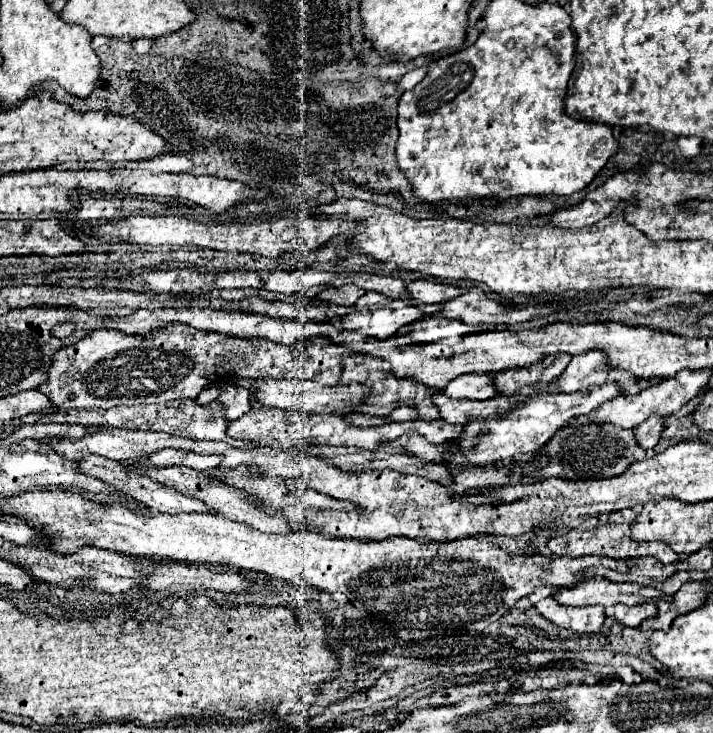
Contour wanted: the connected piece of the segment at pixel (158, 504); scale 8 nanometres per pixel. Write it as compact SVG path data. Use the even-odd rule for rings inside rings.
M92 455L84 461L80 461L80 471L114 485L118 491L122 491L128 497L144 503L146 507L150 507L156 513L174 513L174 515L176 513L210 513L210 515L216 515L216 511L210 511L208 507L204 507L204 503L200 503L192 497L180 495L180 491L172 491L172 487L160 487L160 483L150 483L148 475L136 475L136 471L128 471L122 461L112 461L112 459L106 459L106 457Z

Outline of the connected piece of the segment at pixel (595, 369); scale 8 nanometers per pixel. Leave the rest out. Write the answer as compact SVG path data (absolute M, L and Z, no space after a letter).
M588 351L572 357L564 373L554 381L560 393L588 393L590 387L604 383L608 377L608 363L602 351Z

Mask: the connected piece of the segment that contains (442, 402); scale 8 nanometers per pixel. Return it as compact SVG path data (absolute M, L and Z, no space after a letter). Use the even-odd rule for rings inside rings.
M522 389L522 395L518 397L492 397L488 401L468 401L468 399L450 399L446 397L442 391L432 393L432 403L438 407L440 417L448 423L464 423L468 419L476 419L476 417L488 417L494 413L504 413L508 411L514 403L522 403L528 395L532 393L532 389Z

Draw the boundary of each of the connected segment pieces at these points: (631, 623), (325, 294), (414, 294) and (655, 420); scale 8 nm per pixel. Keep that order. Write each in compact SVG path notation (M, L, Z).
M618 603L614 607L616 621L620 621L626 627L638 627L644 619L650 619L654 615L656 615L656 603L640 603L634 607L626 607Z
M342 285L342 287L326 287L316 297L336 305L354 305L360 295L364 295L364 291L358 289L356 285Z
M416 279L406 285L406 293L410 301L420 303L444 303L450 297L456 297L462 293L460 287L448 285L448 283L434 283L430 279Z
M648 417L642 425L634 427L634 439L640 447L644 449L652 449L658 439L660 439L660 433L664 429L664 417Z

